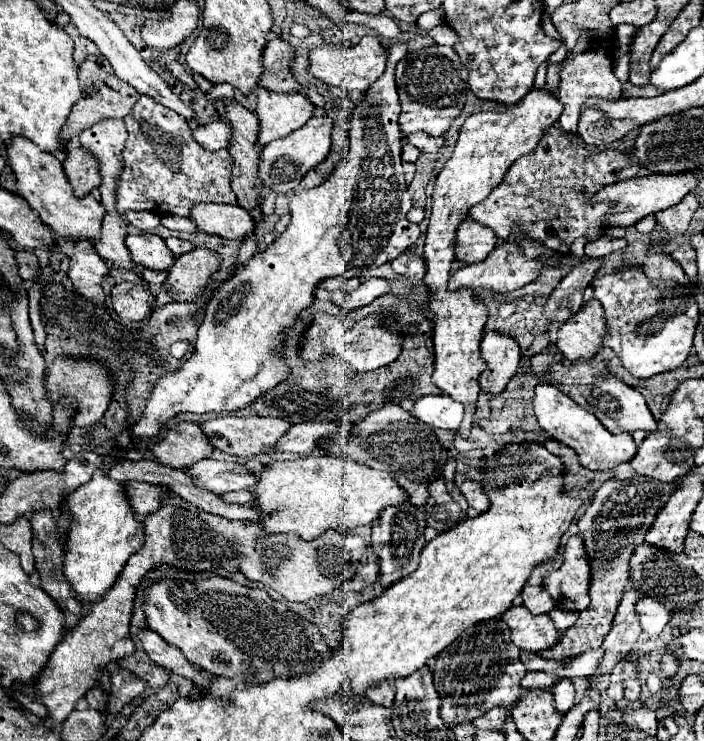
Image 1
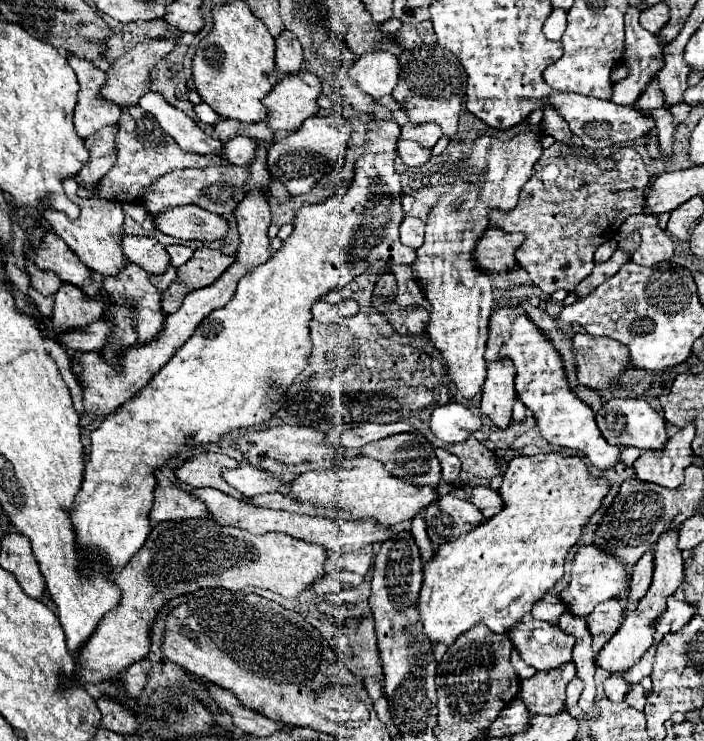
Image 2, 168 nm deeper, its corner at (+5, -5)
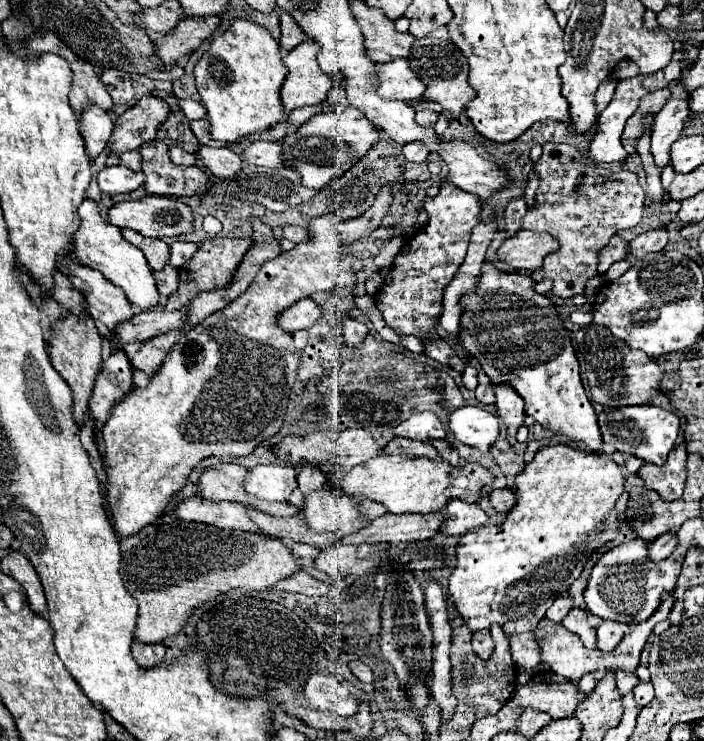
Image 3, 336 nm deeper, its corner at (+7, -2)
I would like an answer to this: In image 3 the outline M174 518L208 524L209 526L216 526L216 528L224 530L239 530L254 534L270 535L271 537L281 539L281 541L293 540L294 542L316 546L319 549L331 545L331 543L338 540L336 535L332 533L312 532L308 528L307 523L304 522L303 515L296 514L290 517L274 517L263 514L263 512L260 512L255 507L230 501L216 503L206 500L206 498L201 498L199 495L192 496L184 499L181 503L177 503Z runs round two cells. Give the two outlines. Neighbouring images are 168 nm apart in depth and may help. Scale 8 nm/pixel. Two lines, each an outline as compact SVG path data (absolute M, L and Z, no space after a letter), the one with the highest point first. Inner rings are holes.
M196 495L177 503L174 518L216 526L224 530L239 530L265 535L250 519L247 505L236 502L212 502Z
M247 506L247 508L250 519L260 528L260 531L264 531L265 535L279 538L281 541L293 540L294 542L310 544L310 546L316 546L321 549L338 540L336 535L332 533L312 532L307 523L304 522L303 515L274 517L263 514L255 507Z

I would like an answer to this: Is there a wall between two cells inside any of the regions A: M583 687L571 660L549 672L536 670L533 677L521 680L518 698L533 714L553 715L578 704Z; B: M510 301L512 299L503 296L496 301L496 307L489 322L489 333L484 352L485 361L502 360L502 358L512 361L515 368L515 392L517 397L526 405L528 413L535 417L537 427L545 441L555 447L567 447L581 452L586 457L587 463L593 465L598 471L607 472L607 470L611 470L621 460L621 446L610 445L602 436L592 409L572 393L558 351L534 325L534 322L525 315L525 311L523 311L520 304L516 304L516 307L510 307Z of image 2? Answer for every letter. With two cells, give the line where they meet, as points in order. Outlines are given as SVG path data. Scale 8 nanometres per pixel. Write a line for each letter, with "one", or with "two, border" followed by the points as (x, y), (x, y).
A: two, border (576, 675), (565, 687), (565, 707)
B: one

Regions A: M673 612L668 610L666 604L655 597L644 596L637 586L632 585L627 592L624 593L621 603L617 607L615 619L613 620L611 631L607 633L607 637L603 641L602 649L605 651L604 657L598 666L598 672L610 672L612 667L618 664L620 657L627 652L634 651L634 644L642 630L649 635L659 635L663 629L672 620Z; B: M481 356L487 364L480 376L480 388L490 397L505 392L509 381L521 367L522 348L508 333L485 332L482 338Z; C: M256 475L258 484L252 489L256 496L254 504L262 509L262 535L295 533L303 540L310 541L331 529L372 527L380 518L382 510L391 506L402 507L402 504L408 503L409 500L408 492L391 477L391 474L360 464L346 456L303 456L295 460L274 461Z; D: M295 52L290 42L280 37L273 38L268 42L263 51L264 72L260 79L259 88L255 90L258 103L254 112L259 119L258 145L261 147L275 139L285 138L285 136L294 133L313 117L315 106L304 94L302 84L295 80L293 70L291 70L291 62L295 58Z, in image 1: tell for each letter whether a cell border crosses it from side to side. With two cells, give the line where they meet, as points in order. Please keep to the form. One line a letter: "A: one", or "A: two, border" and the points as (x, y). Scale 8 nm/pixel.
A: two, border (644, 596), (635, 605), (642, 629)
B: one
C: one
D: two, border (259, 87), (283, 93), (302, 90)

